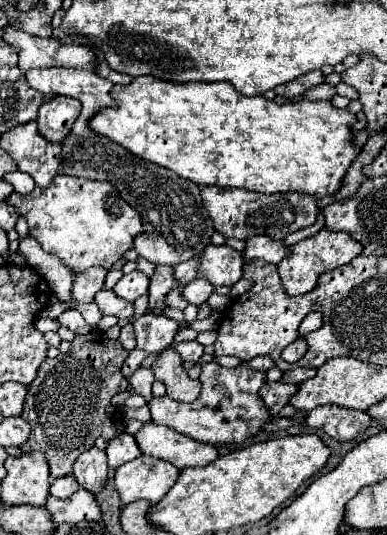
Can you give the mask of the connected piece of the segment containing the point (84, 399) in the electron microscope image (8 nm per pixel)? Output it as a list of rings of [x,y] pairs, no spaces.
[[[95,329],[85,335],[75,335],[67,353],[45,359],[37,377],[27,385],[21,417],[31,425],[31,433],[21,445],[21,451],[43,451],[53,479],[71,475],[75,459],[93,447],[97,437],[111,441],[115,435],[123,433],[123,415],[111,405],[111,397],[129,389],[127,379],[121,375],[125,359],[127,351],[121,343],[107,339],[105,333]]]

